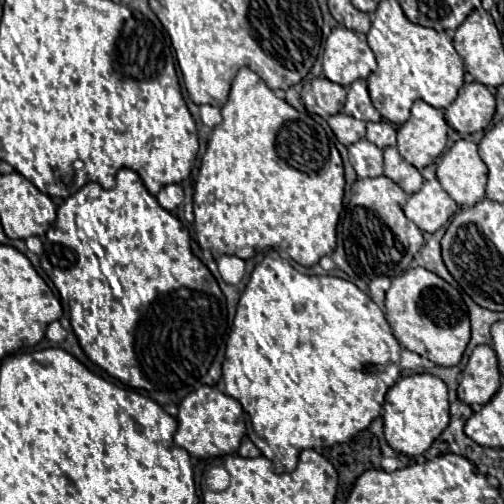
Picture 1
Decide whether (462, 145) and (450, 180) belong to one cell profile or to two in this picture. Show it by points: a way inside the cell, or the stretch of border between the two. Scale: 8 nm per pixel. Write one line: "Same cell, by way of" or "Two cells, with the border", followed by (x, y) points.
Same cell, by way of (444, 177)

